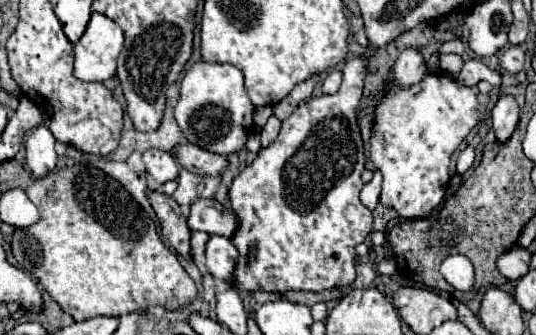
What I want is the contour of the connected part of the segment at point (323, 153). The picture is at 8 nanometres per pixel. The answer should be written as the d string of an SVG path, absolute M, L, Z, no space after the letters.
M364 56L354 58L350 62L346 62L344 66L344 78L342 78L342 86L336 94L332 96L318 96L318 98L308 98L306 102L302 102L296 112L286 118L282 122L282 130L278 134L278 138L268 146L262 148L258 152L258 158L246 166L232 182L230 186L230 206L236 212L238 220L240 220L240 228L236 230L232 242L240 252L238 258L238 266L236 266L236 288L238 290L246 290L246 292L256 292L256 290L266 290L266 292L276 292L276 294L284 294L288 290L306 290L306 292L320 292L320 290L328 290L328 288L336 288L336 286L348 286L350 282L354 282L356 278L356 270L354 270L354 256L356 256L356 246L362 244L366 240L366 236L372 232L372 212L360 204L360 190L364 186L364 182L360 180L360 174L364 172L364 146L362 146L362 138L360 138L360 130L356 124L356 108L358 102L362 98L362 88L364 88L364 76L366 76L366 64L368 60Z

